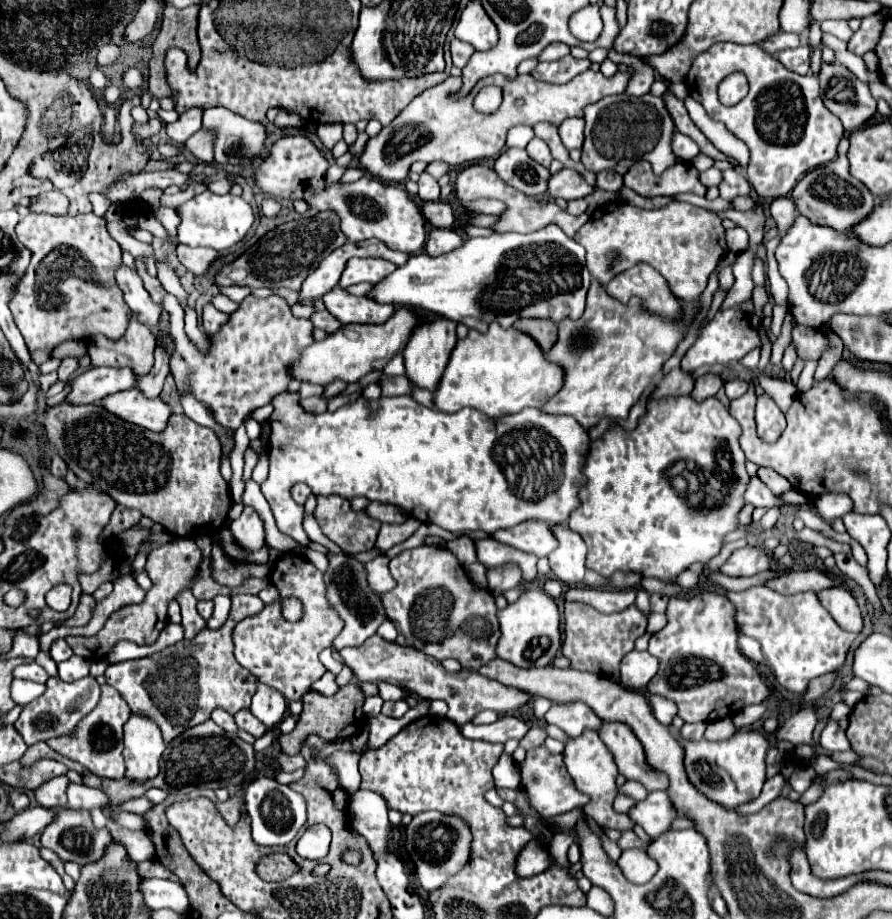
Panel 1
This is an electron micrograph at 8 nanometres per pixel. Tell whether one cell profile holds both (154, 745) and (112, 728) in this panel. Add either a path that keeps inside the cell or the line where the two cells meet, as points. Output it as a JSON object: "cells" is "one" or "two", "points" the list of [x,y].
{"cells":"two","points":[[123,778],[126,771],[126,765],[123,759],[123,751],[125,748],[123,741],[123,727],[124,724],[130,719],[130,716],[132,714]]}

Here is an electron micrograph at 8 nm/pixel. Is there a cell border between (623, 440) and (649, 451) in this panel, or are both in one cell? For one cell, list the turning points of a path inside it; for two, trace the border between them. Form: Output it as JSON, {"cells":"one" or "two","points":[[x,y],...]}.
{"cells":"one","points":[[639,439],[645,450]]}

